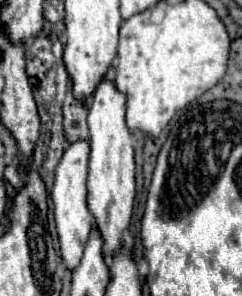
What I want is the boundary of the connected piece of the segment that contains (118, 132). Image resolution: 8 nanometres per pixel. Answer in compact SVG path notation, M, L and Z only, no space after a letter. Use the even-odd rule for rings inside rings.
M102 80L92 96L88 110L90 162L88 162L88 210L94 216L96 230L104 238L104 256L114 256L122 246L122 232L130 226L134 206L134 134L124 122L126 98L110 80Z

